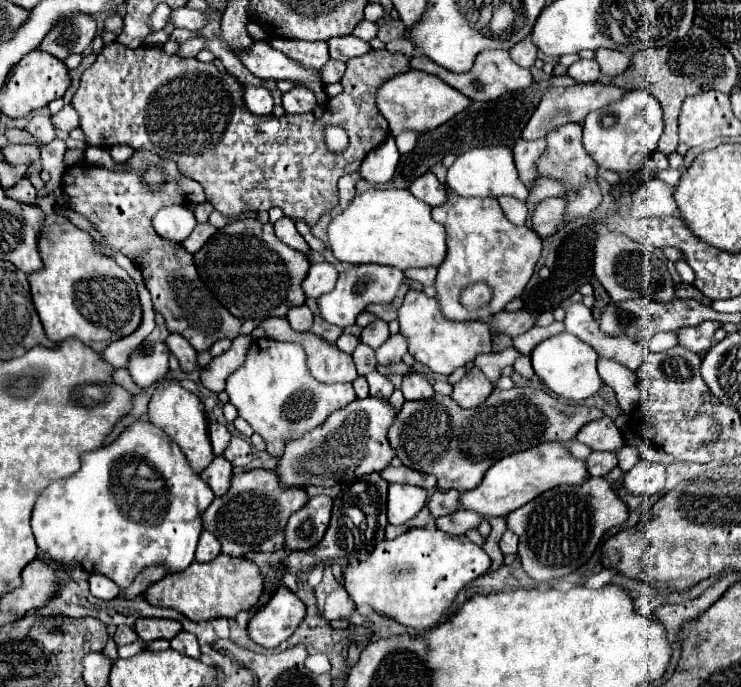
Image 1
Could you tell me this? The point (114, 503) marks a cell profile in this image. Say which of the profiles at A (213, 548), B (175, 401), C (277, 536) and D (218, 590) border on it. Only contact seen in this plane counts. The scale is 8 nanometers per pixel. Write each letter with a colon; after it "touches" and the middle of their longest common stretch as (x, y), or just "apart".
A: touches (196, 544)
B: touches (176, 443)
C: touches (203, 513)
D: touches (183, 569)

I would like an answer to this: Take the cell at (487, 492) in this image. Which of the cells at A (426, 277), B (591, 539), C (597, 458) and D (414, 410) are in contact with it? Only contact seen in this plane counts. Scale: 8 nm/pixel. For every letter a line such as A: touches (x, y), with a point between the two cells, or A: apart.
A: apart
B: touches (545, 491)
C: touches (586, 468)
D: touches (512, 454)

